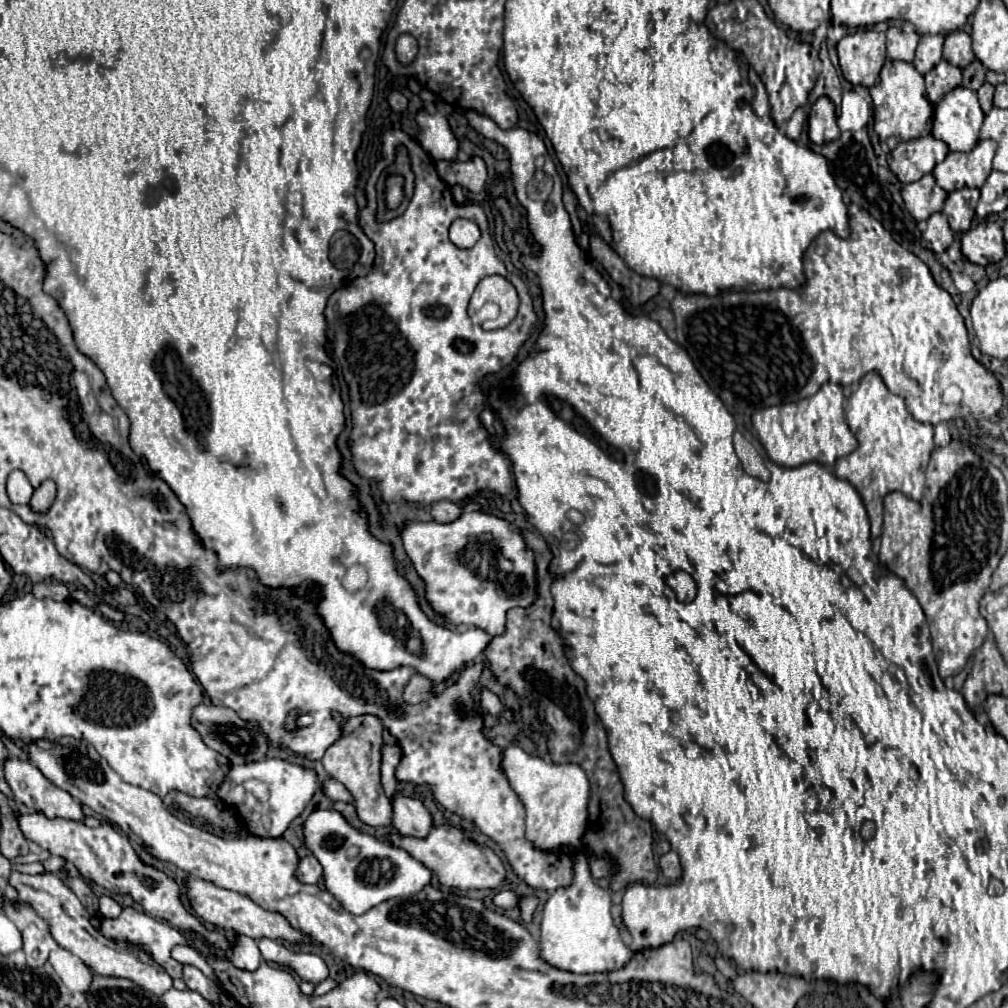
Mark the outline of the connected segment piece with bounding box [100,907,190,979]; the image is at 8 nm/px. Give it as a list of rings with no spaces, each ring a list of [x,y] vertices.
[[[124,907],[122,913],[120,913],[120,917],[116,917],[116,919],[106,919],[106,917],[104,917],[104,919],[100,921],[100,933],[102,933],[104,937],[108,937],[108,939],[126,941],[126,943],[132,943],[132,945],[136,945],[136,947],[142,947],[144,951],[148,951],[148,953],[152,955],[152,959],[154,959],[158,965],[162,965],[162,967],[168,971],[168,975],[170,975],[172,979],[182,977],[182,963],[174,961],[174,959],[170,957],[170,951],[172,951],[174,945],[190,945],[190,939],[188,939],[186,933],[182,933],[182,931],[176,929],[176,927],[172,927],[170,923],[158,921],[158,919],[150,917],[148,913],[138,911],[138,909],[134,909],[134,907]]]

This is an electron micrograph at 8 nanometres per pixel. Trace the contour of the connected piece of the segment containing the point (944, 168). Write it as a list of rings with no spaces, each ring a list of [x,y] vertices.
[[[986,139],[968,153],[948,153],[948,157],[938,163],[938,167],[934,167],[932,175],[946,193],[962,187],[980,189],[992,171],[992,159],[996,149],[998,143]]]

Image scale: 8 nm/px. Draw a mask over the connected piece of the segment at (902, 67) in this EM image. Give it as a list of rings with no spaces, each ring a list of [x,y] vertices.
[[[886,61],[880,73],[880,83],[870,87],[874,101],[874,131],[888,149],[894,149],[898,143],[926,137],[932,131],[932,113],[934,107],[926,97],[924,77],[906,61]]]

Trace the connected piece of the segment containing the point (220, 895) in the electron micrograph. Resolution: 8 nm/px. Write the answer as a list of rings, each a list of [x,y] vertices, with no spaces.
[[[194,877],[184,879],[184,887],[188,889],[188,901],[190,901],[190,907],[196,913],[196,917],[200,917],[202,921],[212,923],[212,925],[216,925],[220,929],[234,931],[234,933],[242,933],[242,935],[252,937],[252,939],[262,939],[262,937],[268,937],[268,939],[284,939],[284,941],[300,941],[300,939],[306,939],[306,935],[302,931],[294,929],[280,913],[262,909],[260,905],[256,905],[246,895],[240,895],[236,891],[228,891],[228,889],[216,887],[210,881],[194,879]]]

